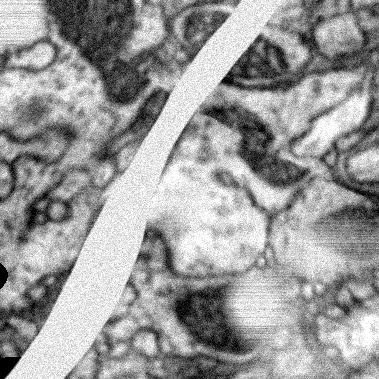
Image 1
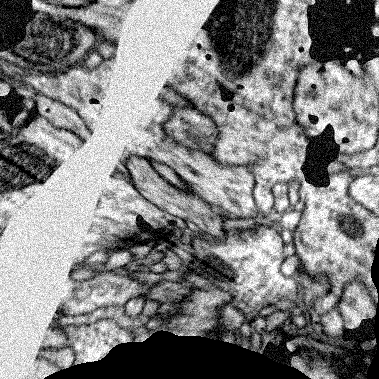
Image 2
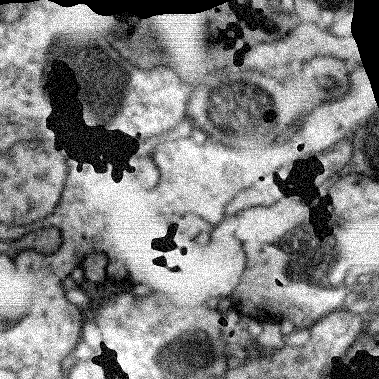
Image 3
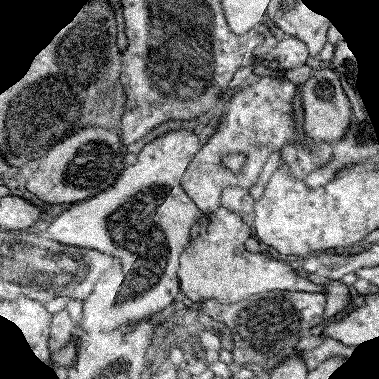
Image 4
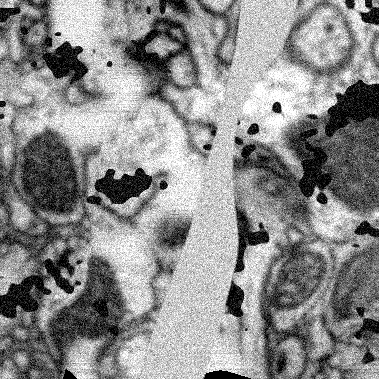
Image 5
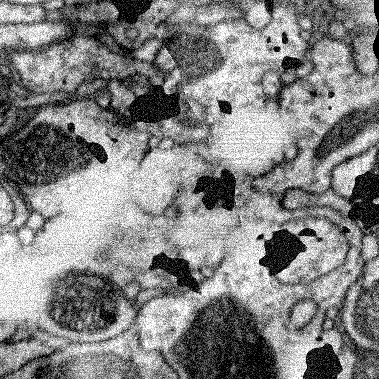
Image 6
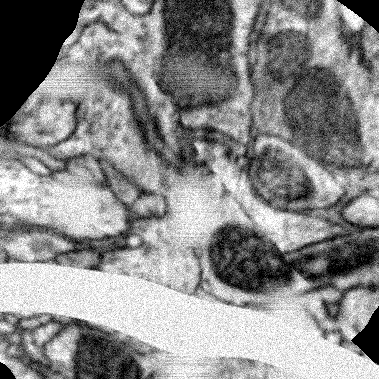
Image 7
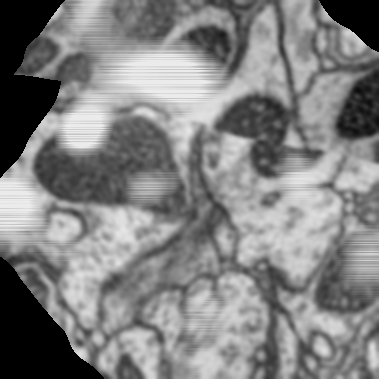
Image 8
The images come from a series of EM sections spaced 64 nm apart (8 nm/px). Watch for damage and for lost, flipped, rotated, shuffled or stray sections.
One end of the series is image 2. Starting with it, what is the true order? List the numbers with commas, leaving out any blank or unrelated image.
2, 3, 6, 5, 1, 8, 7, 4

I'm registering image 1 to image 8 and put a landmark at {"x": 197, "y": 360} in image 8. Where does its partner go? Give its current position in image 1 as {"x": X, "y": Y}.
{"x": 3, "y": 239}

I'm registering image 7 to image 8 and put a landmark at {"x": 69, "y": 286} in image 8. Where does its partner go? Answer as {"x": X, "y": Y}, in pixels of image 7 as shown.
{"x": 104, "y": 33}

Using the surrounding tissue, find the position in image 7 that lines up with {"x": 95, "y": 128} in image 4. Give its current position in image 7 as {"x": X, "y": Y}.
{"x": 274, "y": 129}

